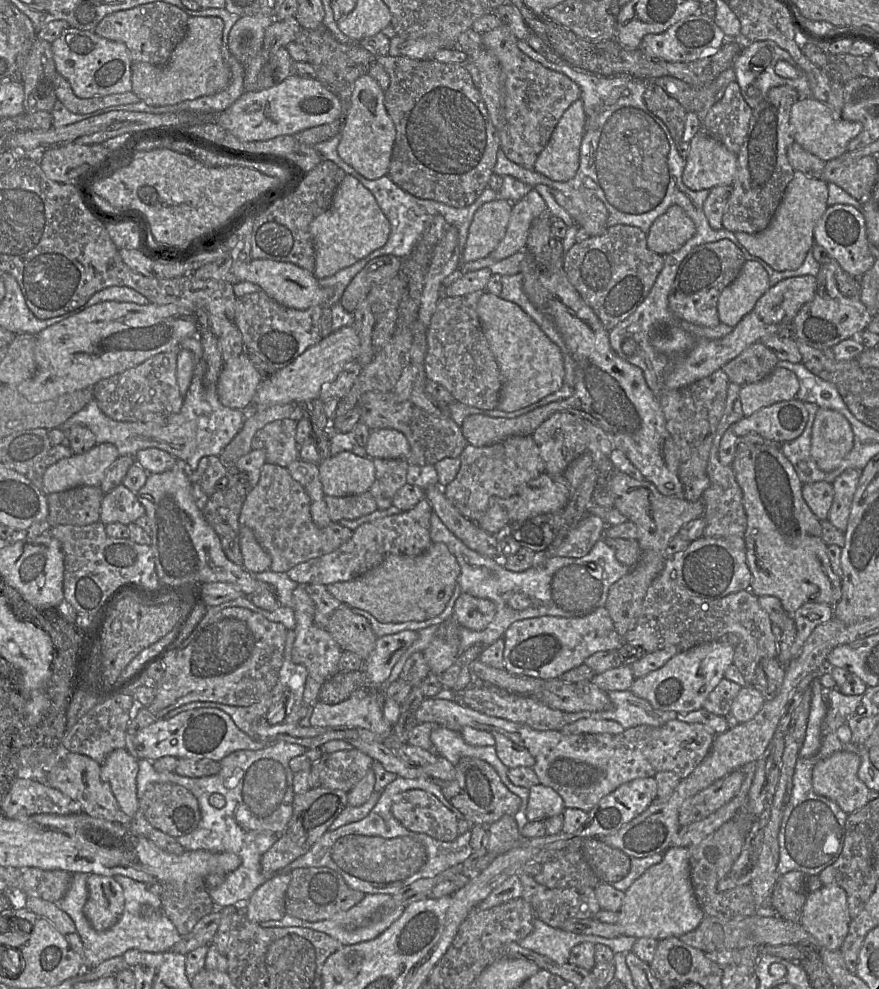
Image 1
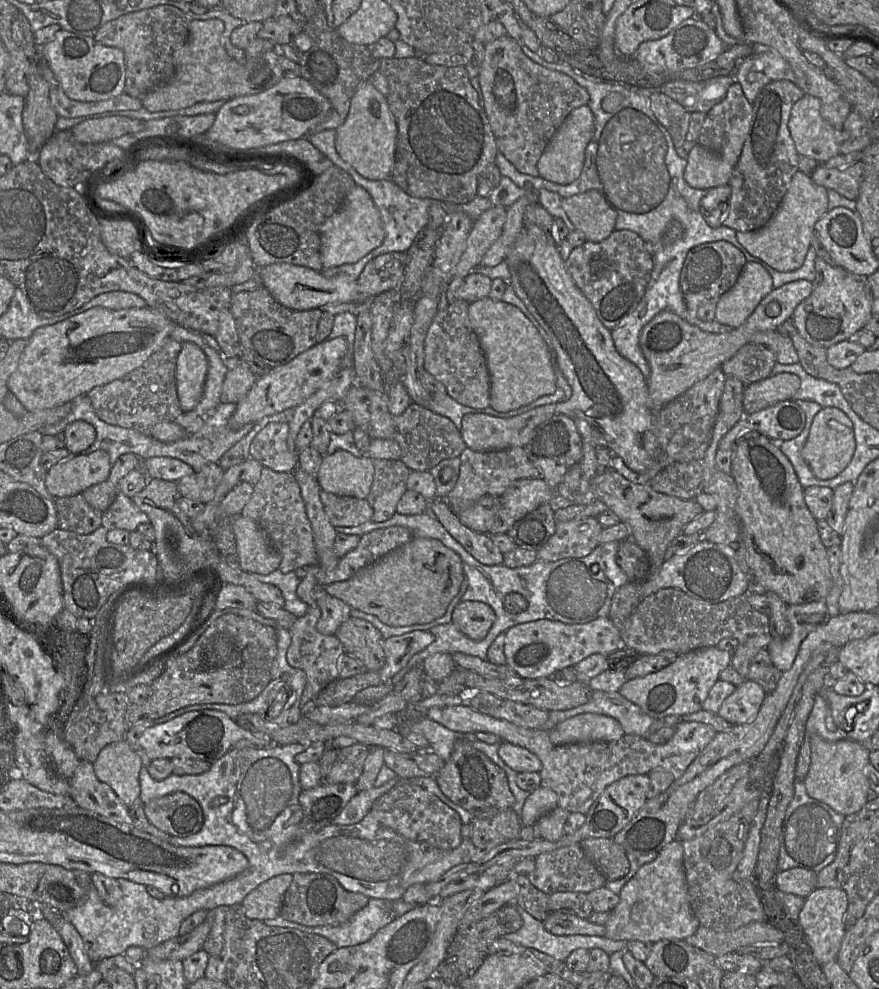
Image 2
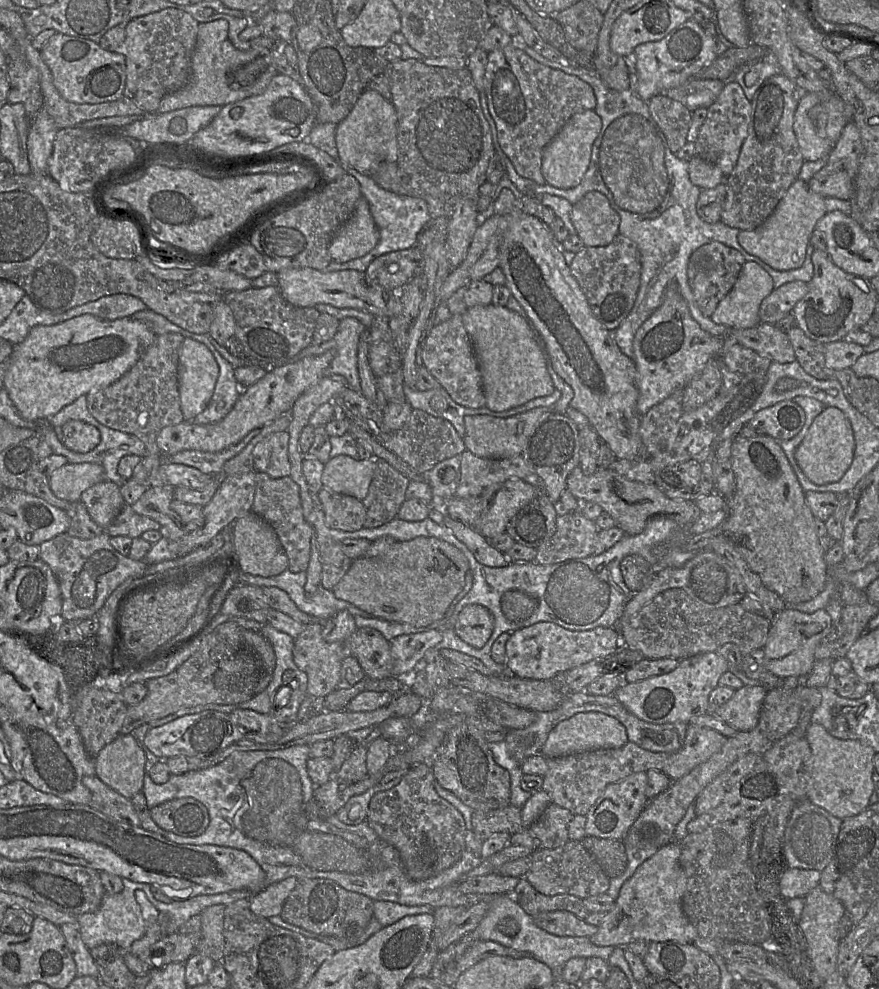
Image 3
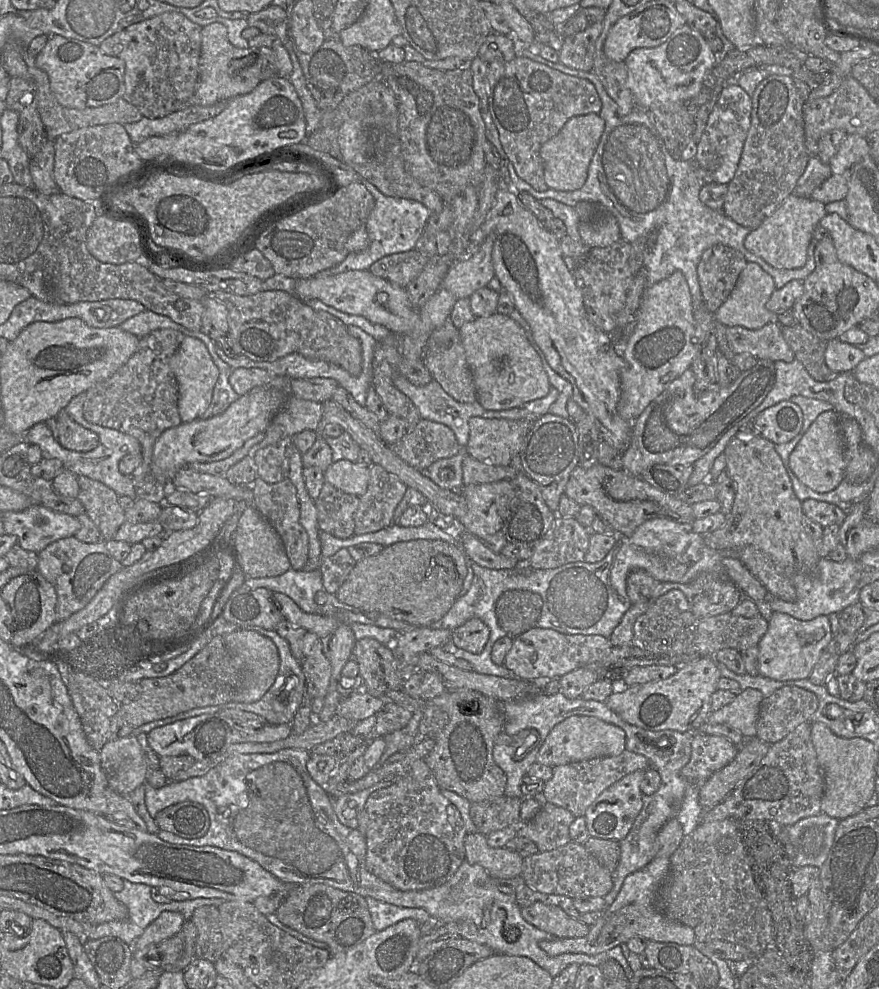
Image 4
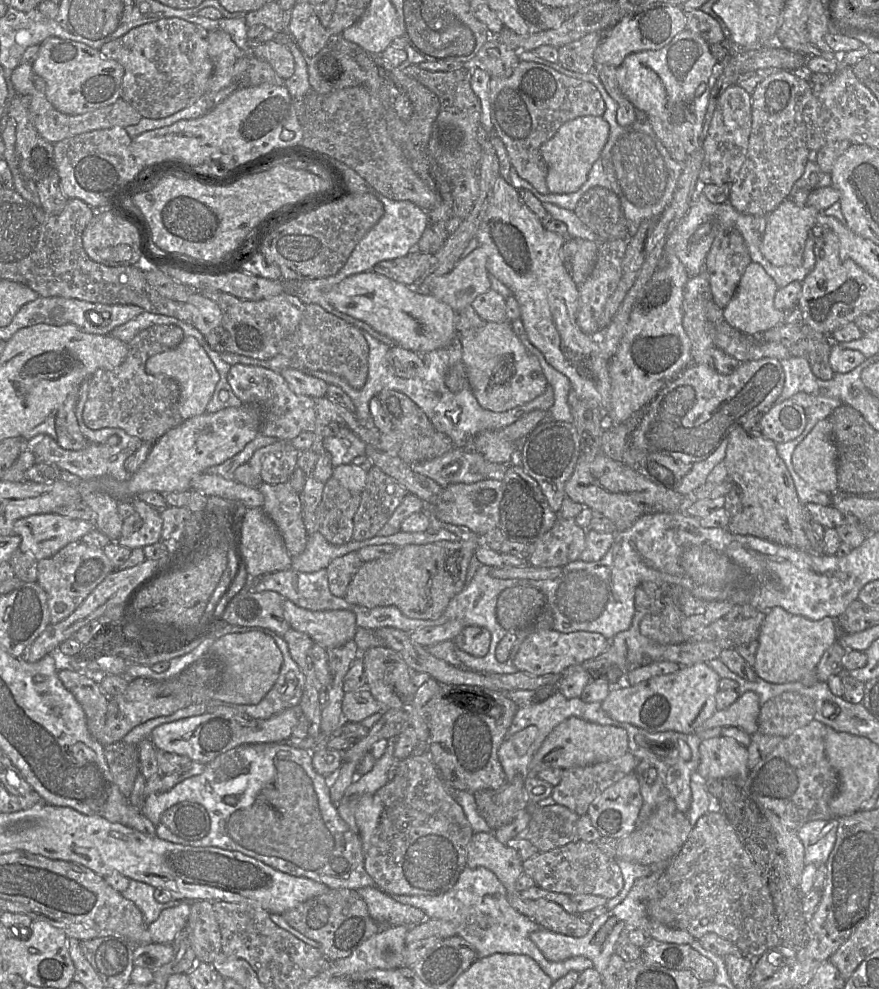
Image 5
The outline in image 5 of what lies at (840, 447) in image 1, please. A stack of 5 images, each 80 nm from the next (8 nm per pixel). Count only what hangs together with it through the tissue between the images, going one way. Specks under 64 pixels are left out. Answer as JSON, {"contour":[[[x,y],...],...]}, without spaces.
{"contour":[[[828,419],[820,420],[792,454],[796,473],[811,487],[827,494],[838,490],[838,452]]]}

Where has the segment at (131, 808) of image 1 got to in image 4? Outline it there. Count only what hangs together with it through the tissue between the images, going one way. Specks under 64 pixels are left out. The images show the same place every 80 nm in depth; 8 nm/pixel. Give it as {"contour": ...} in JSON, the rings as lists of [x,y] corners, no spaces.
{"contour":[[[136,736],[111,739],[99,752],[109,788],[119,795],[129,796],[147,782],[145,755]]]}

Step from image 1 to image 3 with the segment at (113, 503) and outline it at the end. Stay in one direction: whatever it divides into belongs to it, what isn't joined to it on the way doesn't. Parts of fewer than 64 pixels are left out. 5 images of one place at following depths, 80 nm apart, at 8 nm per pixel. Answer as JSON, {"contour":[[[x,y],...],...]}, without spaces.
{"contour":[[[125,503],[115,520],[104,529],[110,536],[128,536],[130,538],[141,537],[148,530],[159,530],[160,524],[155,520],[137,514],[131,505]]]}

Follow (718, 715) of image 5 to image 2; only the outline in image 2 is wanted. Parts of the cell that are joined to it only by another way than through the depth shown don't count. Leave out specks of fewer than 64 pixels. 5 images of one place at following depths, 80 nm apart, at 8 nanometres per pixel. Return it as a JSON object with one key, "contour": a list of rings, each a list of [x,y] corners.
{"contour":[[[746,679],[722,703],[718,715],[732,725],[751,722],[768,694],[755,681]]]}

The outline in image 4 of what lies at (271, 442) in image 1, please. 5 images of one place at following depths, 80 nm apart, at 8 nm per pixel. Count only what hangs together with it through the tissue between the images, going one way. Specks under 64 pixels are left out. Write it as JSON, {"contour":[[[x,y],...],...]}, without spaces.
{"contour":[[[291,437],[266,446],[256,452],[257,476],[267,483],[277,483],[288,478],[290,469]]]}

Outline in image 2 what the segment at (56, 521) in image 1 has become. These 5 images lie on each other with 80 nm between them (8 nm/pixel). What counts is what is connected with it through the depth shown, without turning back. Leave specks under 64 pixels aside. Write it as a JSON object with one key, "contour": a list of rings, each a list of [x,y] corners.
{"contour":[[[82,493],[57,497],[53,503],[60,529],[86,535],[102,526],[102,513],[91,507]]]}

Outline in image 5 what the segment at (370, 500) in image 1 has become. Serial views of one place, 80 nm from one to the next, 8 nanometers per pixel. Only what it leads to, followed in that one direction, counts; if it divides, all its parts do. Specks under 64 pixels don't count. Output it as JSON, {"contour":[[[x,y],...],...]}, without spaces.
{"contour":[[[331,477],[325,484],[322,499],[315,511],[316,531],[333,545],[352,541],[353,520],[361,502],[361,492],[343,487]]]}

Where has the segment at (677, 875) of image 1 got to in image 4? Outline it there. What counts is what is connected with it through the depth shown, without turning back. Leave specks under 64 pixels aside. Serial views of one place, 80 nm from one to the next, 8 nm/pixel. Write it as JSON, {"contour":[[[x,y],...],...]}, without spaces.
{"contour":[[[654,857],[645,867],[628,875],[611,906],[604,910],[602,917],[592,926],[586,936],[543,940],[539,946],[550,956],[565,953],[597,955],[608,952],[615,946],[627,943],[633,937],[643,937],[656,942],[671,942],[680,945],[694,945],[695,933],[689,926],[670,920],[655,906],[656,897],[670,866],[670,857]]]}

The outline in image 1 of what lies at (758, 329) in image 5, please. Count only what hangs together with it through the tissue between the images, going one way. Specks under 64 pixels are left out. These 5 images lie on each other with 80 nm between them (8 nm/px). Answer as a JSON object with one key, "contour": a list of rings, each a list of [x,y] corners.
{"contour":[[[746,260],[737,278],[720,294],[717,306],[720,323],[734,328],[769,287],[769,276],[763,266]]]}

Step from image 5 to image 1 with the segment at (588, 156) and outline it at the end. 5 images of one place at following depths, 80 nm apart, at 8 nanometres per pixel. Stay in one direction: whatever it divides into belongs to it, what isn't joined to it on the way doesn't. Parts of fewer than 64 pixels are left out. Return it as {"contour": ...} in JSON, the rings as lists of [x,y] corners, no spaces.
{"contour":[[[579,99],[563,113],[548,143],[538,155],[534,170],[558,182],[572,179],[579,167],[585,123],[586,114]]]}

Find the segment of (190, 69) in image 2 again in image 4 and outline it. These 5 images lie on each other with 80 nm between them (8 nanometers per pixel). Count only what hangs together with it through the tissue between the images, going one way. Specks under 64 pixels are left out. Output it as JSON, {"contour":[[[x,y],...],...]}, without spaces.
{"contour":[[[212,23],[201,29],[201,55],[199,59],[199,77],[195,93],[187,100],[187,107],[193,105],[211,106],[221,100],[252,92],[261,82],[261,72],[266,66],[266,59],[257,47],[237,48],[228,40],[227,28],[221,23]]]}

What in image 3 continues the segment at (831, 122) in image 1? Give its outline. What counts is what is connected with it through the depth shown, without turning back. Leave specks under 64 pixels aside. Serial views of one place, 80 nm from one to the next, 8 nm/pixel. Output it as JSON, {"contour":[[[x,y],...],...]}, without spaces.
{"contour":[[[808,92],[799,101],[794,114],[793,130],[805,161],[827,158],[834,146],[829,140],[819,136],[815,124],[808,115],[808,111],[818,103],[819,96]]]}

